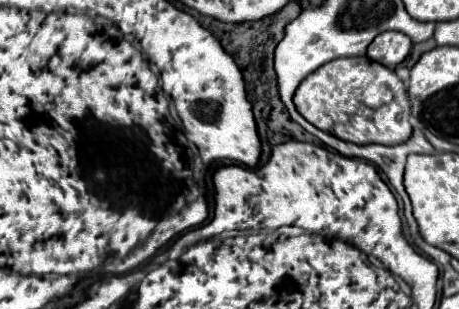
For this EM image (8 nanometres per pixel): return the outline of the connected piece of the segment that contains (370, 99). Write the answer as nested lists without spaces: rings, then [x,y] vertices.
[[[369,57],[333,59],[313,71],[295,91],[297,111],[315,127],[355,145],[397,145],[411,137],[409,97],[403,81]]]

